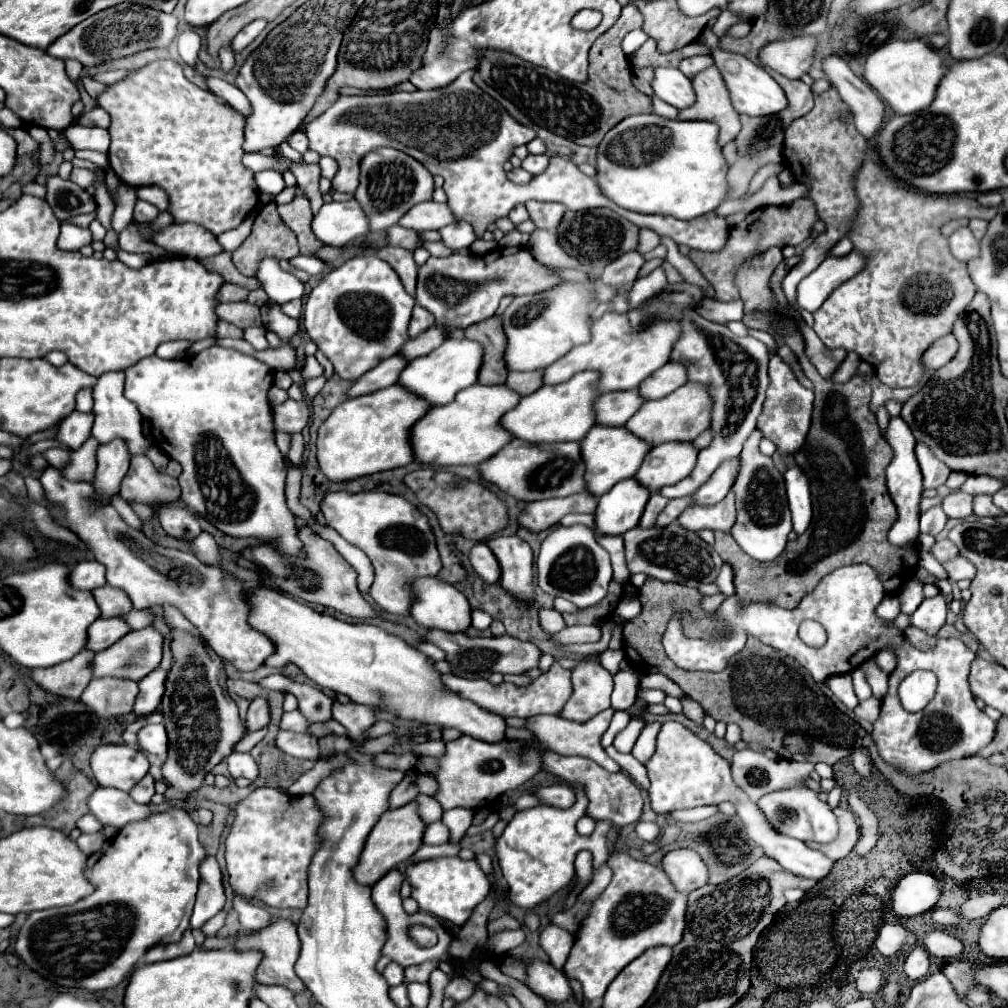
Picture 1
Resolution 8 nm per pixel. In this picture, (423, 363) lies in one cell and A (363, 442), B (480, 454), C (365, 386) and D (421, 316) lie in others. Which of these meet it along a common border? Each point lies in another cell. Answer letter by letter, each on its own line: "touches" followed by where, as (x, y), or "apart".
A: touches (415, 393)
B: touches (455, 396)
C: touches (403, 370)
D: apart

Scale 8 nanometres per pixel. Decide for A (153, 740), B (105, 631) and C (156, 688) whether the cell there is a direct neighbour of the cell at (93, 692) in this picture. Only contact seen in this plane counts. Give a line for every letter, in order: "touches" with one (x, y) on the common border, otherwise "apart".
A: apart
B: apart
C: touches (136, 699)

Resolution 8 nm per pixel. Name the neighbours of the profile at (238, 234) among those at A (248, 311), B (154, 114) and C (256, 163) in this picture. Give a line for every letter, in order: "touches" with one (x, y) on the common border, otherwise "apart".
A: apart
B: touches (237, 226)
C: apart

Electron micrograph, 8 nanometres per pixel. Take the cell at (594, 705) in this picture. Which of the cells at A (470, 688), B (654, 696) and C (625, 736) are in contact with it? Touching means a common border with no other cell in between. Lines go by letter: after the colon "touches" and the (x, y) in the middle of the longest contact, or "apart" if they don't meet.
A: touches (570, 693)
B: apart
C: apart

